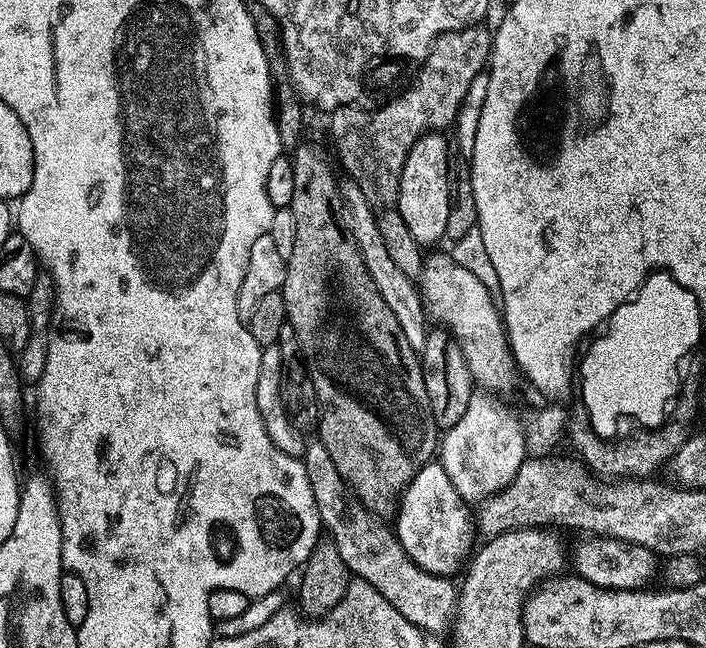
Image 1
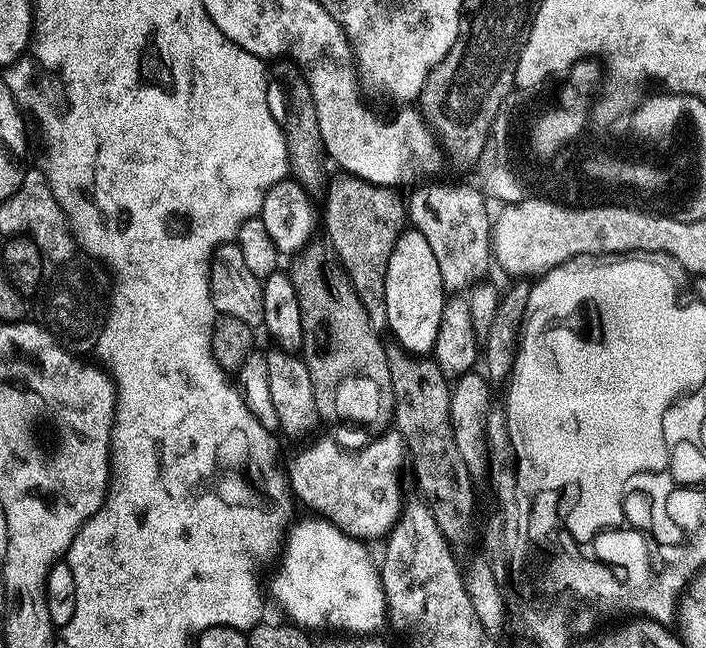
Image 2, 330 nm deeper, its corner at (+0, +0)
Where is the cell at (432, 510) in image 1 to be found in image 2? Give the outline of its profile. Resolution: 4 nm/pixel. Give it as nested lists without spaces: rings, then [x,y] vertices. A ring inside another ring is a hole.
[[[395,430],[381,434],[377,440],[369,442],[365,448],[351,452],[343,448],[336,440],[316,440],[308,444],[292,461],[286,464],[286,479],[290,491],[297,501],[300,500],[308,508],[313,508],[317,517],[329,520],[348,535],[355,536],[365,542],[373,542],[387,537],[400,516],[402,495],[400,496],[400,467],[406,464],[406,449],[404,439]]]

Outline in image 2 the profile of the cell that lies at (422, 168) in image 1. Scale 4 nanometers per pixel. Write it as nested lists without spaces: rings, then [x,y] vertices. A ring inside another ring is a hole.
[[[401,232],[390,262],[386,266],[386,318],[387,331],[397,345],[413,357],[420,358],[431,353],[436,346],[438,326],[442,322],[442,306],[446,299],[441,271],[430,244],[422,232]]]

